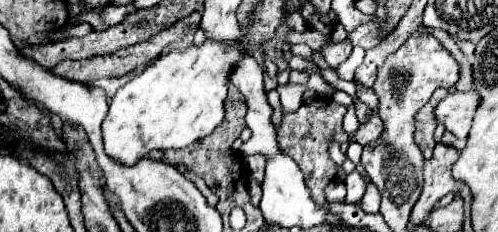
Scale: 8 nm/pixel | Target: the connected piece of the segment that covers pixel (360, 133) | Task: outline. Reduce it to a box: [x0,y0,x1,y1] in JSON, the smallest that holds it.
[354,114,384,146]

